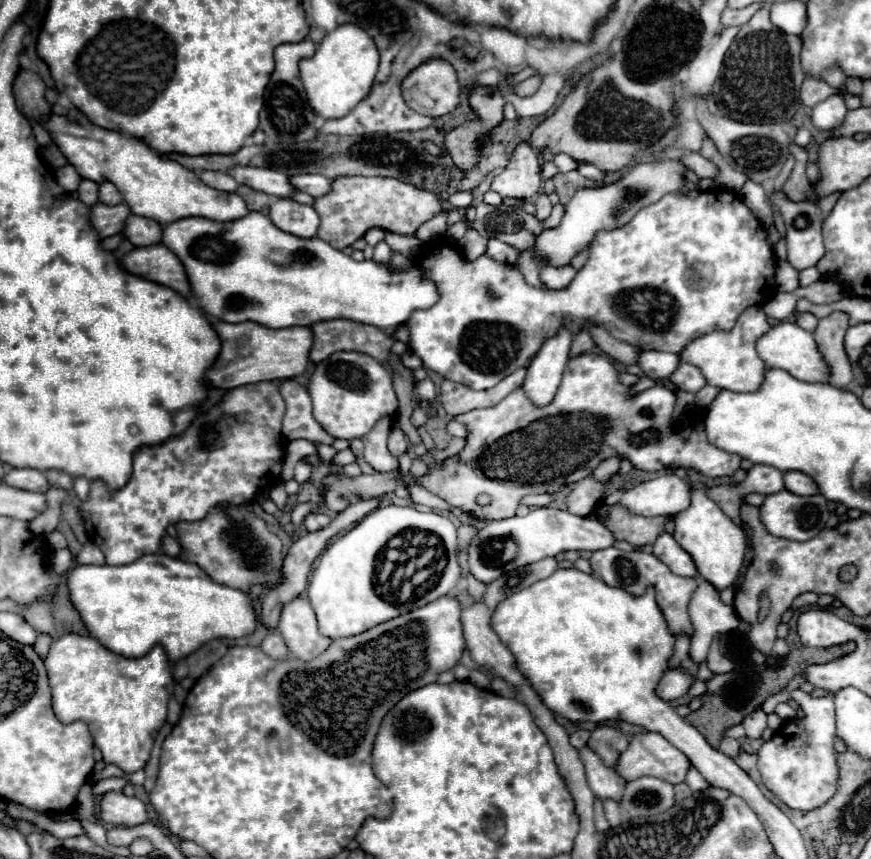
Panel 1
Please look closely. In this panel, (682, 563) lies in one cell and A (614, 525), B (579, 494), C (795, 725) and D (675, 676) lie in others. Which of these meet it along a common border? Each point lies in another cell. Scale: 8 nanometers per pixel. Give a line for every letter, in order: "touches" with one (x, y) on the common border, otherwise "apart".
A: touches (656, 539)
B: apart
C: apart
D: apart

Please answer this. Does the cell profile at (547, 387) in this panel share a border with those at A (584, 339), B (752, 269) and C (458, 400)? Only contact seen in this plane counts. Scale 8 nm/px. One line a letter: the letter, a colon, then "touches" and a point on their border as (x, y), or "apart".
A: touches (570, 345)
B: touches (548, 339)
C: touches (524, 377)

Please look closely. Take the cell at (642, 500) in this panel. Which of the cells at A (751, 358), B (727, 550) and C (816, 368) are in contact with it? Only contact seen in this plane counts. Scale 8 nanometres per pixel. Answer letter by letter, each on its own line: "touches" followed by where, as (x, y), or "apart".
A: apart
B: touches (690, 502)
C: apart

